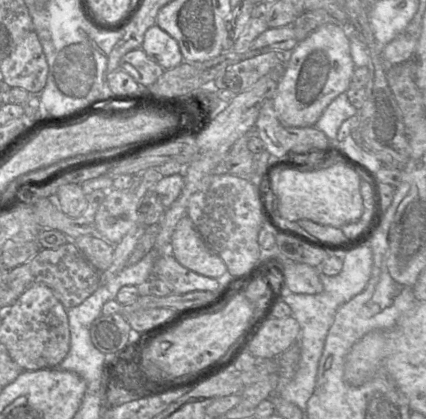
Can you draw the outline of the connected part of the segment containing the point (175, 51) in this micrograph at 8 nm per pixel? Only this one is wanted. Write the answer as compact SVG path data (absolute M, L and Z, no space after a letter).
M158 25L146 31L141 49L165 70L175 68L184 61L178 42Z

